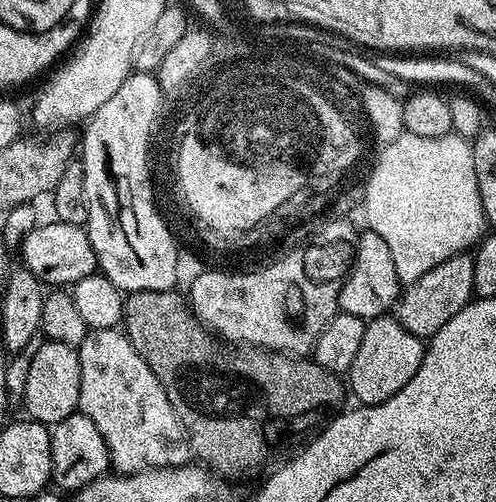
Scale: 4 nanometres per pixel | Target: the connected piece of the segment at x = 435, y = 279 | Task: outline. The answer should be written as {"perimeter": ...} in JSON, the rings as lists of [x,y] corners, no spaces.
{"perimeter":[[[468,252],[457,253],[451,259],[439,263],[439,267],[431,267],[427,275],[408,282],[395,306],[395,316],[411,335],[422,339],[434,337],[441,330],[443,323],[469,304],[474,296],[473,284],[475,283],[475,267],[472,256]]]}

